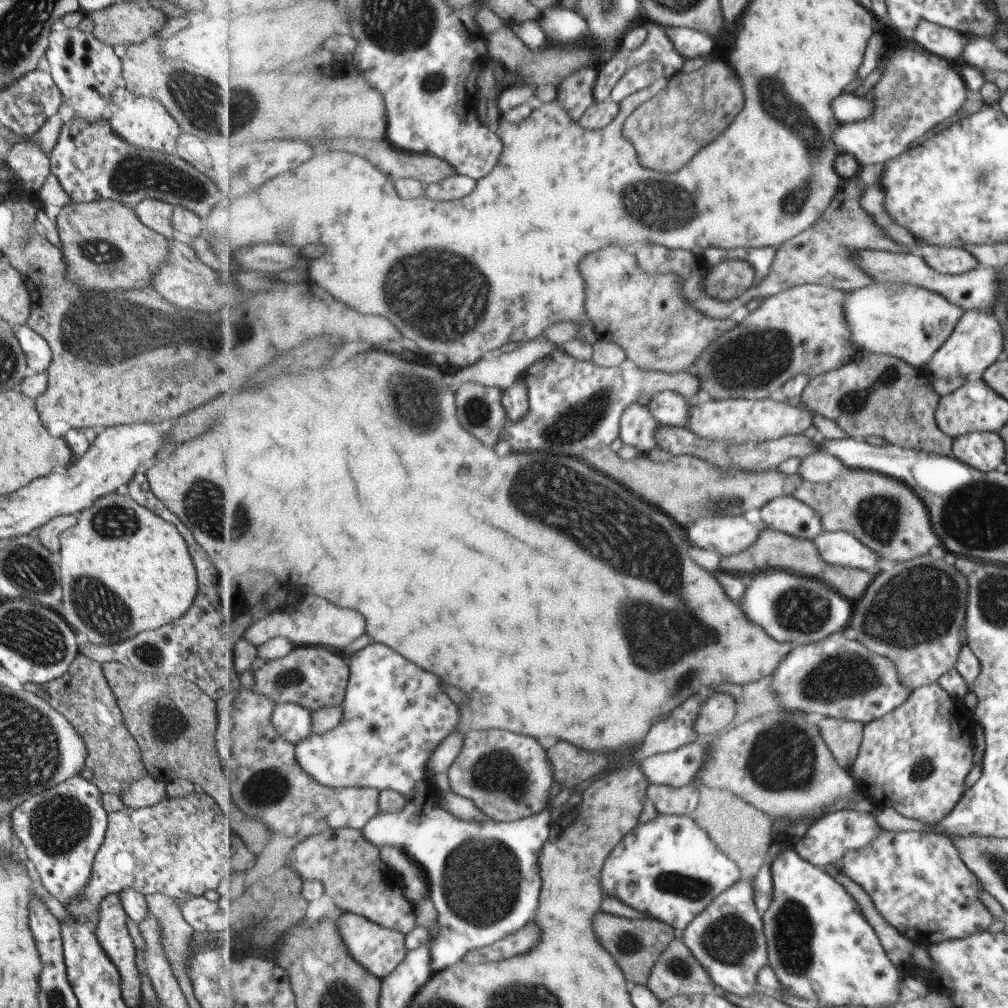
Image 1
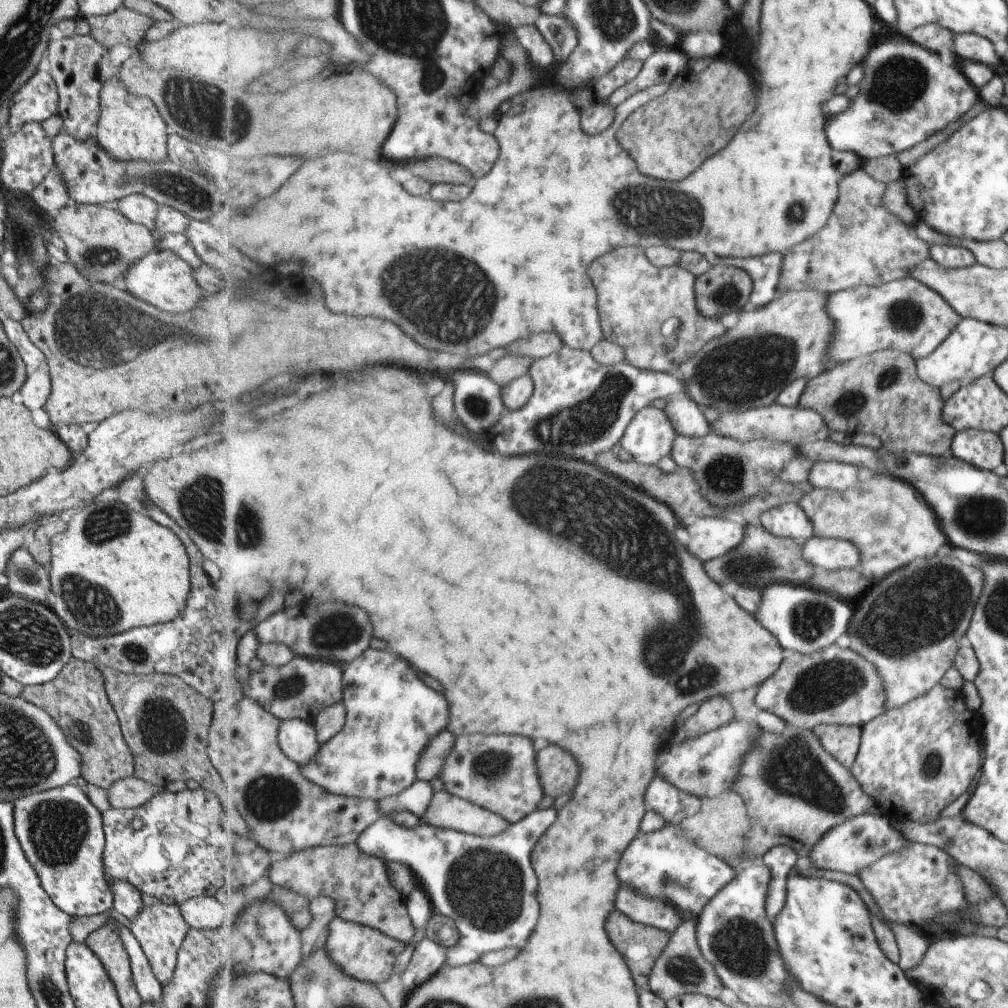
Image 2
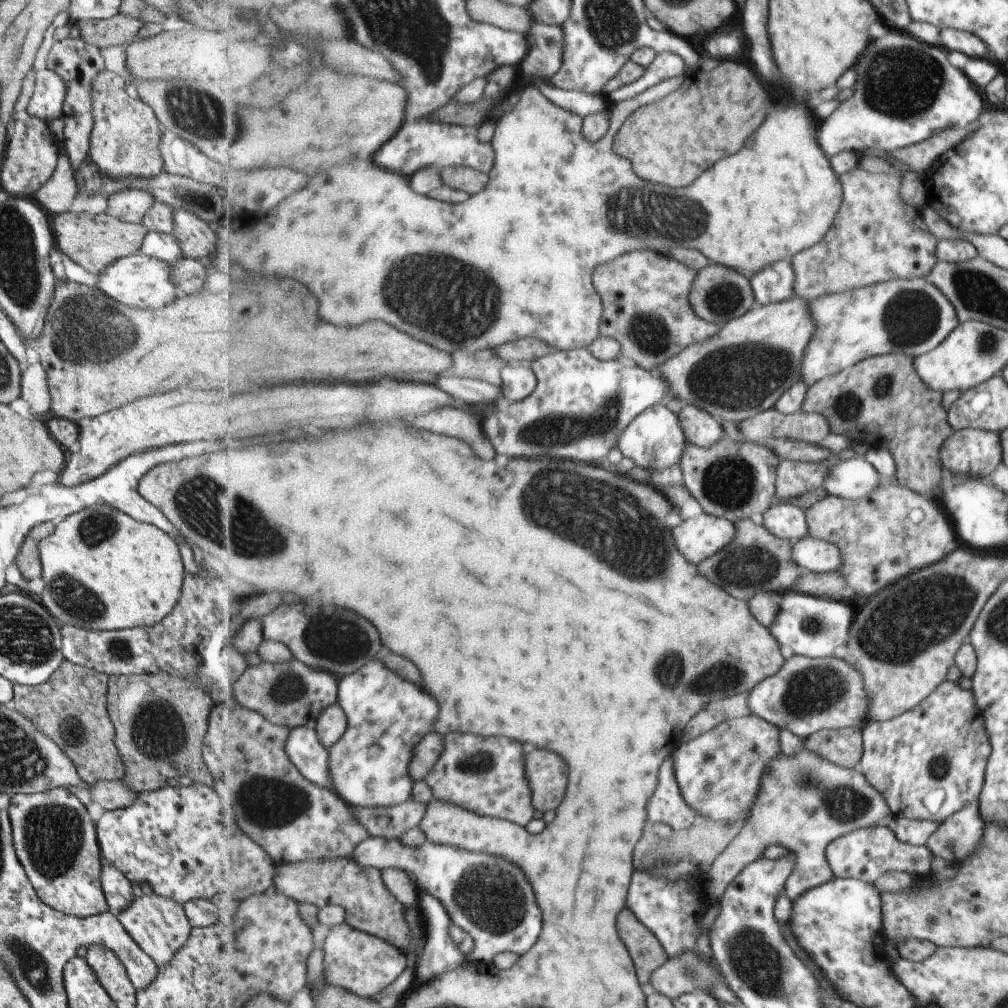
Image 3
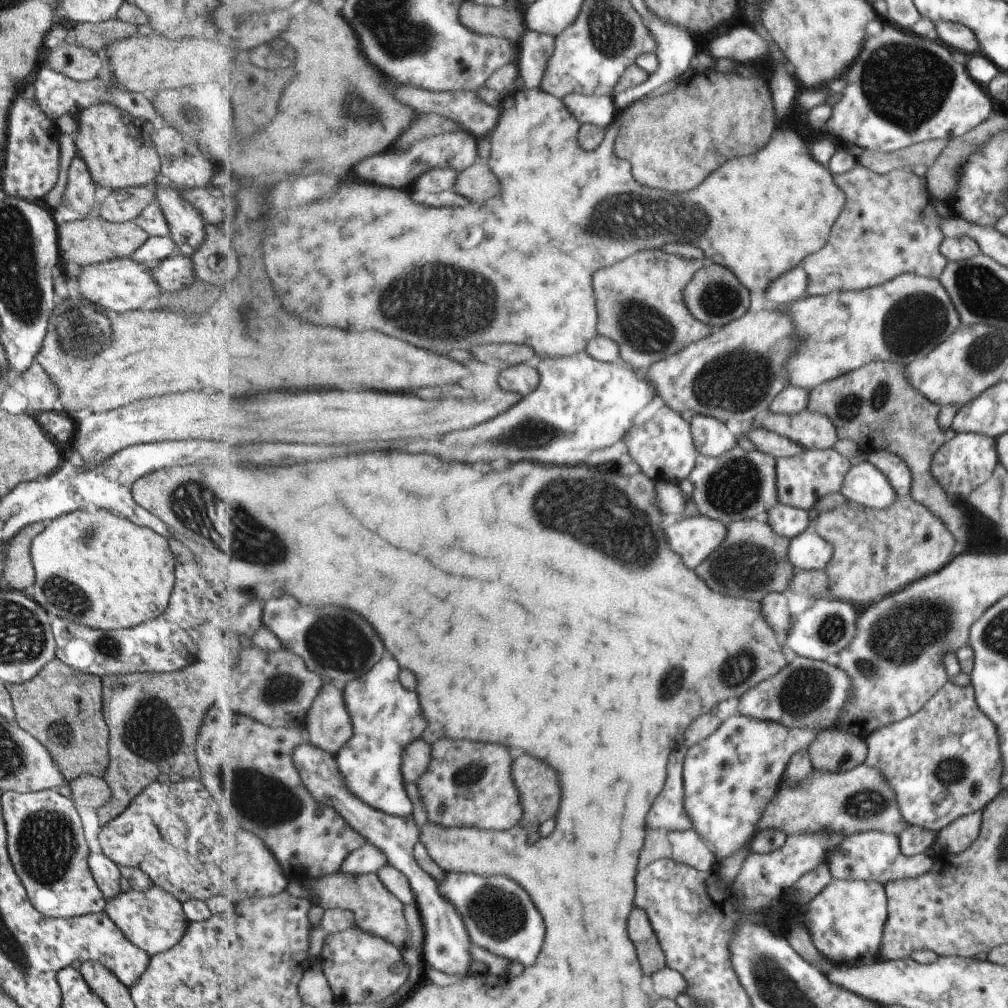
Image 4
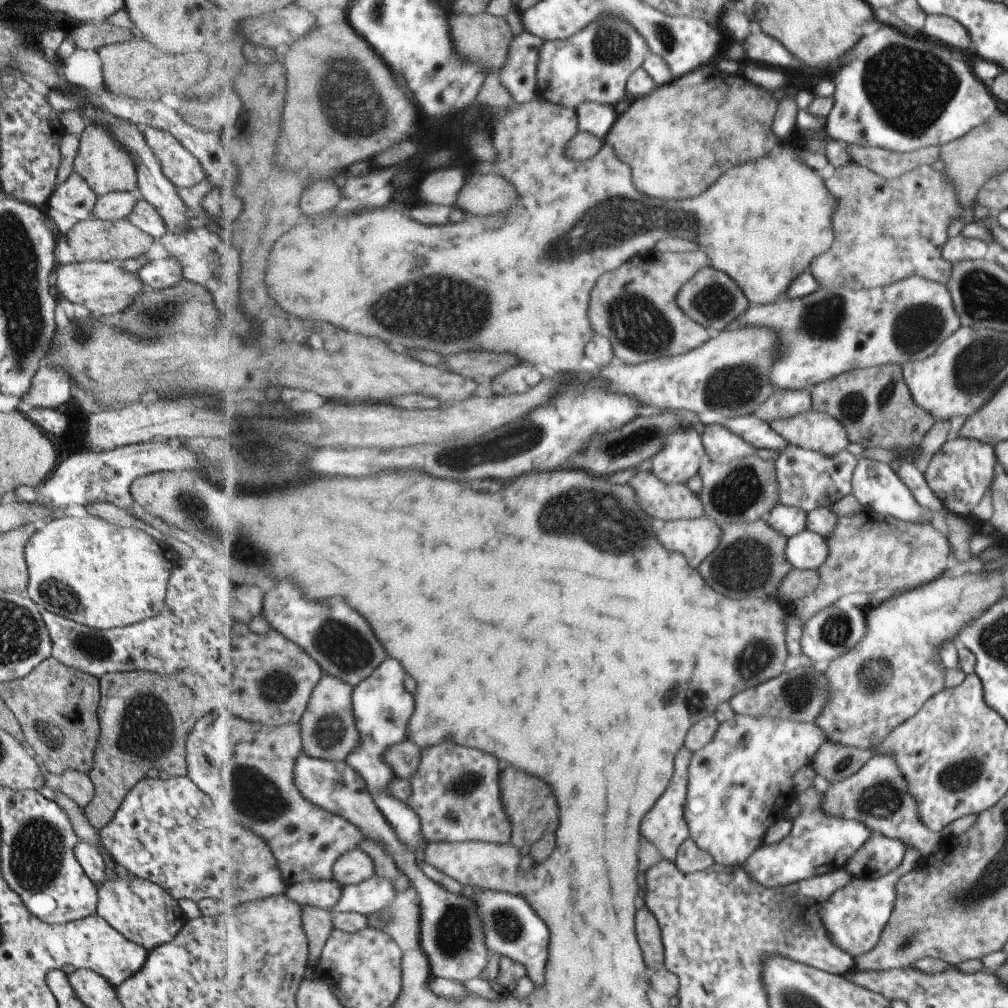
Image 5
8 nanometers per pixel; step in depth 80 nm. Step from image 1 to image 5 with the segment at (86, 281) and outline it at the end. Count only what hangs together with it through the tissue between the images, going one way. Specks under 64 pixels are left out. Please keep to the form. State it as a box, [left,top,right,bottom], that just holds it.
[61,216,155,263]

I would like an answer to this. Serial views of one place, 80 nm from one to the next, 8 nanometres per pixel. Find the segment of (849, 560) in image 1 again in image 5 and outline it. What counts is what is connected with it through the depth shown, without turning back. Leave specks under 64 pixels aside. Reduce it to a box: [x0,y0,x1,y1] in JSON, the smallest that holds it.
[787,528,830,570]

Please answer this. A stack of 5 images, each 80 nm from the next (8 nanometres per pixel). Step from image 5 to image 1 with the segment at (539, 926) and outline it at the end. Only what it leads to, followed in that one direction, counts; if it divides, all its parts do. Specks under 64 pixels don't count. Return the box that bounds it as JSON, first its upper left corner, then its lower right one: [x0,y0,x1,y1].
[296,644,554,973]

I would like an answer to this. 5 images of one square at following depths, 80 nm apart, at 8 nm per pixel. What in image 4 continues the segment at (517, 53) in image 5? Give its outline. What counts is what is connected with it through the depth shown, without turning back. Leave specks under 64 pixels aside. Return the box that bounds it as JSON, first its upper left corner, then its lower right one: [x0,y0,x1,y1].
[519,30,556,90]

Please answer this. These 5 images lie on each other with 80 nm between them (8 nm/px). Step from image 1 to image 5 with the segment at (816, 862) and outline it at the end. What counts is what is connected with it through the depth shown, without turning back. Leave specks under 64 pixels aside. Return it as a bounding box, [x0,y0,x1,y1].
[844,833,904,878]

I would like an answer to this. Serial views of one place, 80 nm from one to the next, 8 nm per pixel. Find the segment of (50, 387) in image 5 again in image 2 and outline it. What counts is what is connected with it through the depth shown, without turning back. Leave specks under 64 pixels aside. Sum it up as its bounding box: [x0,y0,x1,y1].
[20,362,50,412]

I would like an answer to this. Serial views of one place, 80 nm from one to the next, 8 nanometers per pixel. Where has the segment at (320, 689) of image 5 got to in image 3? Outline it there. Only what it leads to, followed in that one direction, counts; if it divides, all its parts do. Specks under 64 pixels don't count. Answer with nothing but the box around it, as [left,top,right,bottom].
[312,702,349,749]

